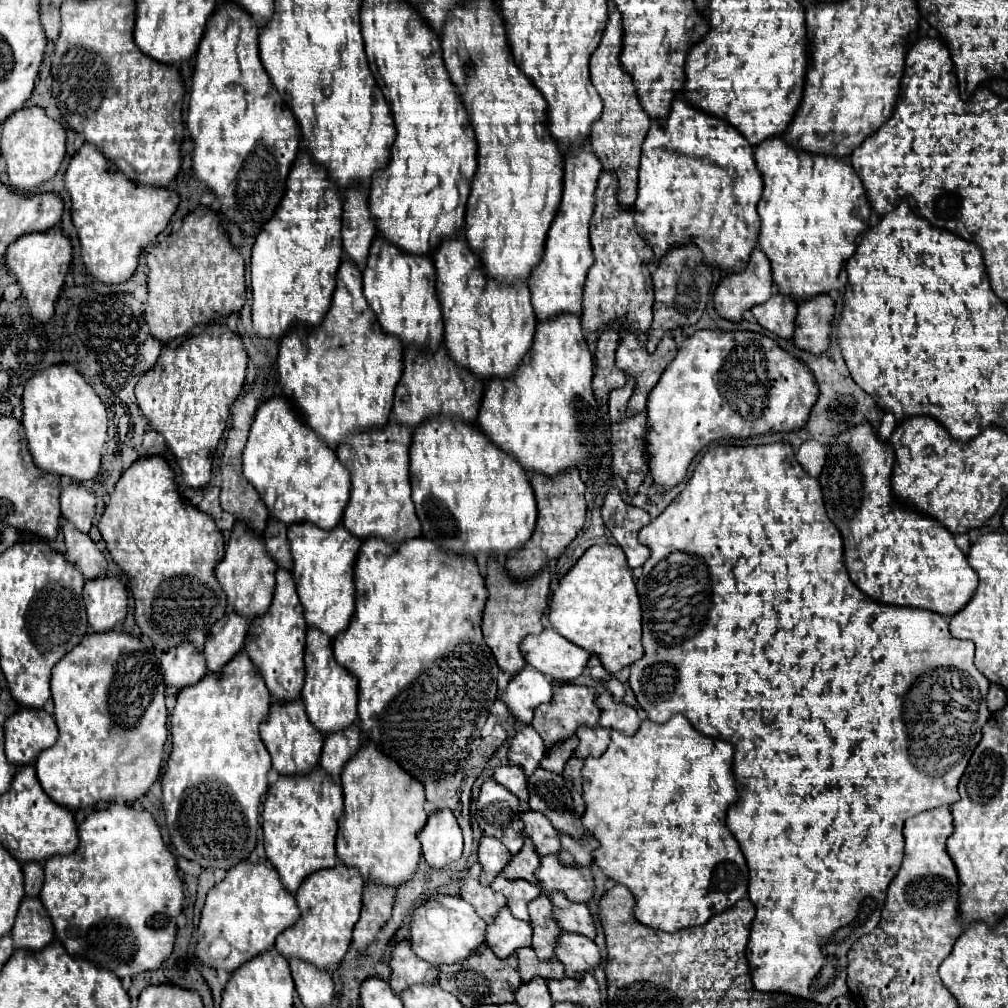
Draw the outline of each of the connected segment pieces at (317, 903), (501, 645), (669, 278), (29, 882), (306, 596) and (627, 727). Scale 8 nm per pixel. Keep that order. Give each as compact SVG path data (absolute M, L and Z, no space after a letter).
M336 865L328 871L316 871L308 875L296 893L300 919L292 929L286 929L282 935L278 935L276 951L286 961L300 959L322 971L340 965L350 947L352 929L360 917L362 891L364 883L358 871L344 865Z
M488 559L488 575L486 575L486 589L490 593L486 609L484 609L484 621L482 621L482 633L486 645L492 649L496 663L502 673L516 675L524 669L526 661L520 653L520 643L528 635L542 633L542 615L548 607L548 595L550 595L550 573L548 569L542 569L536 577L518 583L508 577L504 567L498 559Z
M694 243L670 249L664 257L660 257L658 263L650 263L648 269L654 283L654 321L648 331L650 337L646 341L646 349L652 353L664 331L682 325L694 325L700 319L712 287L712 271L704 263L702 251Z
M28 863L28 865L22 865L22 871L24 871L26 897L38 897L40 889L42 889L42 883L44 883L42 865L40 863Z
M302 523L288 527L288 541L294 559L292 575L304 607L304 619L308 627L336 639L348 627L350 617L354 615L354 563L362 541L350 535L344 527L324 531Z
M608 691L598 695L598 707L602 711L600 725L620 729L626 735L634 735L640 727L640 717L636 715L636 709L626 703L616 703Z

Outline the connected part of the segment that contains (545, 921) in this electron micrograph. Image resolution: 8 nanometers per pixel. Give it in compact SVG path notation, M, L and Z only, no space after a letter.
M540 895L528 905L530 913L530 925L534 929L534 939L532 939L532 949L536 955L546 961L556 957L556 943L558 943L558 933L562 933L560 925L554 921L554 905L546 895Z

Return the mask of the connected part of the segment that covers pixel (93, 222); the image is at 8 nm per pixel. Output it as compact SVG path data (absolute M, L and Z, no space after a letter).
M84 143L80 153L72 157L64 173L64 185L72 199L72 223L82 245L82 261L86 273L104 285L118 285L134 275L140 253L158 237L158 233L166 229L170 217L178 207L178 195L172 189L152 189L132 183L130 179L122 177L122 173L102 153L98 153L92 143Z

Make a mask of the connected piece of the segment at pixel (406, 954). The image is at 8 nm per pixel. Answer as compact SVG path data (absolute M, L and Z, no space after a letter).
M408 941L398 943L392 949L390 959L390 987L394 993L402 993L412 985L434 985L438 983L438 969L428 961L422 961L410 947Z

